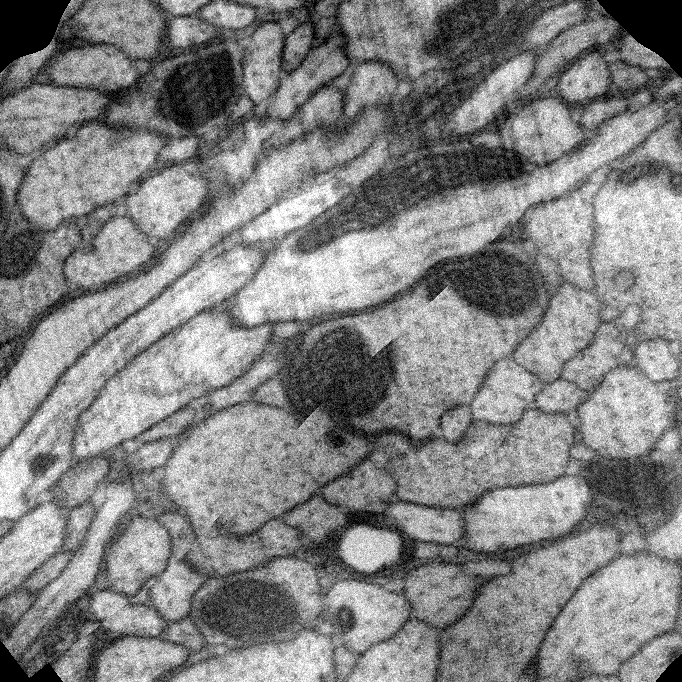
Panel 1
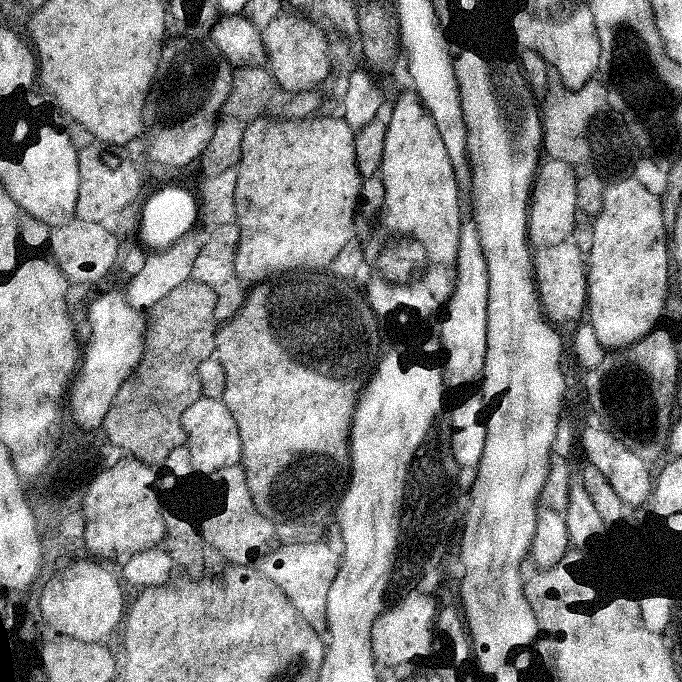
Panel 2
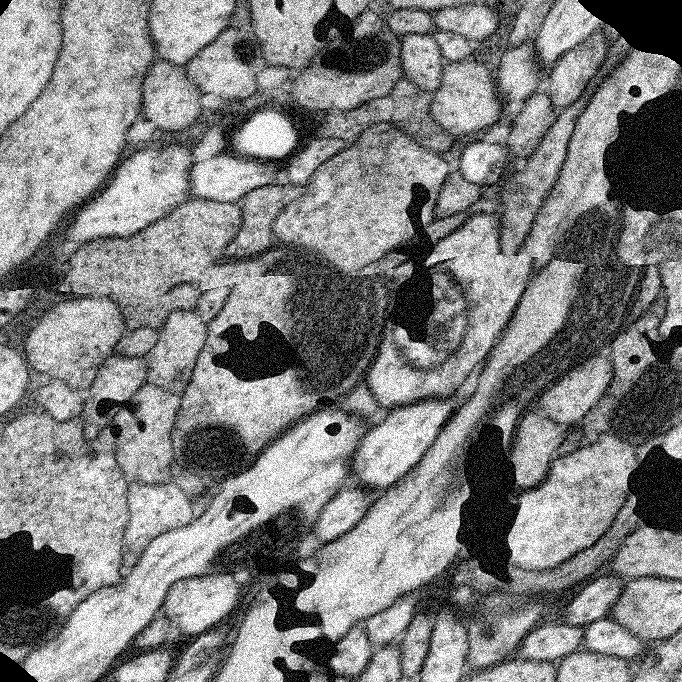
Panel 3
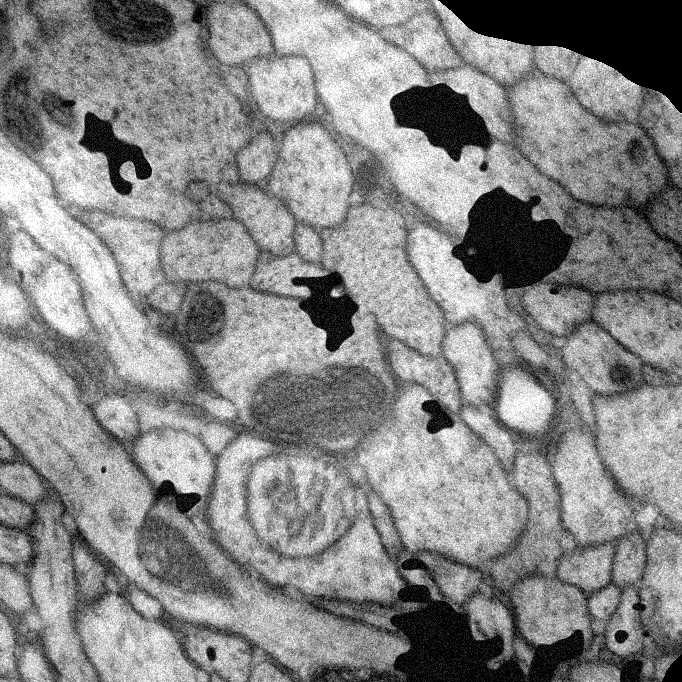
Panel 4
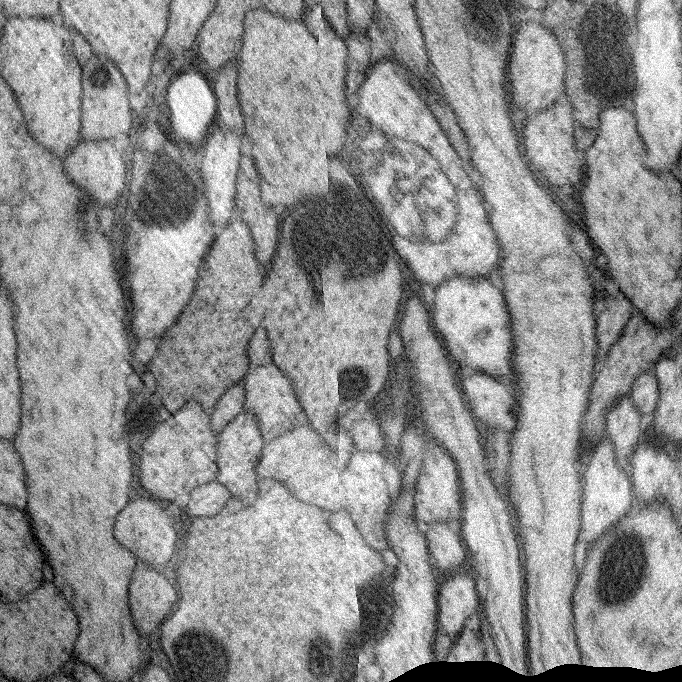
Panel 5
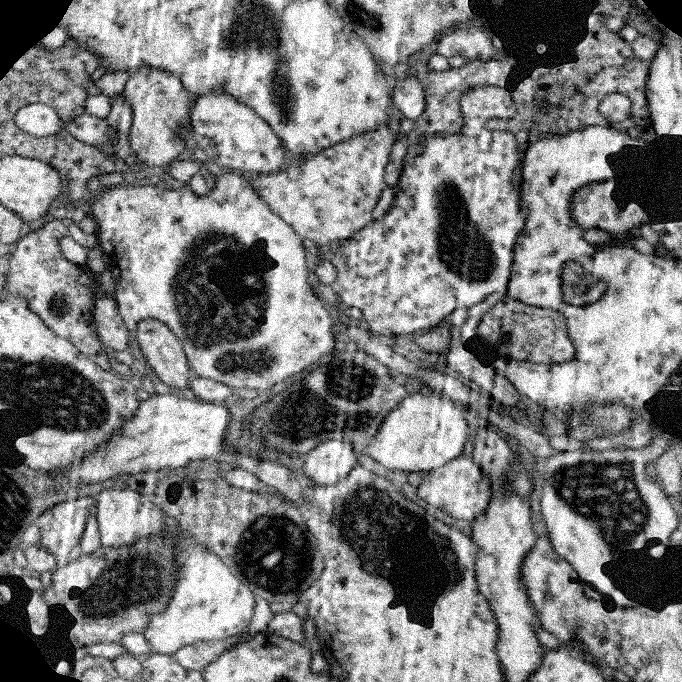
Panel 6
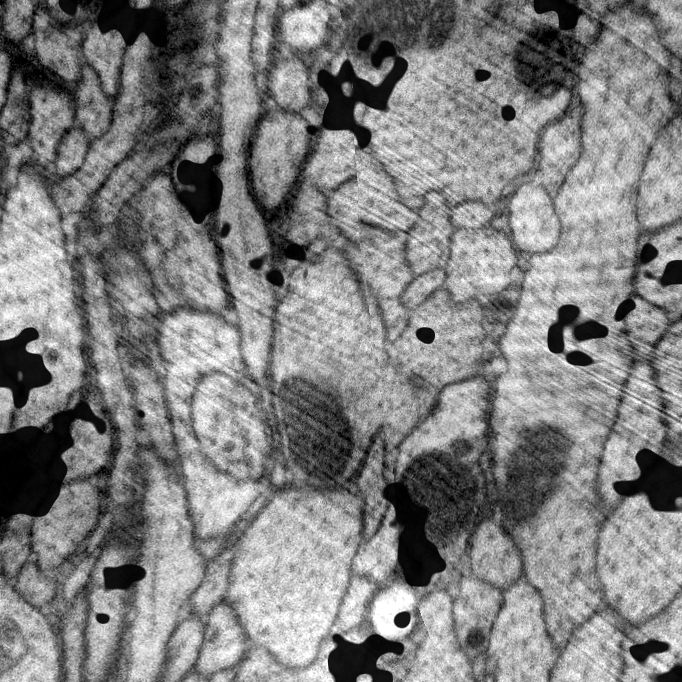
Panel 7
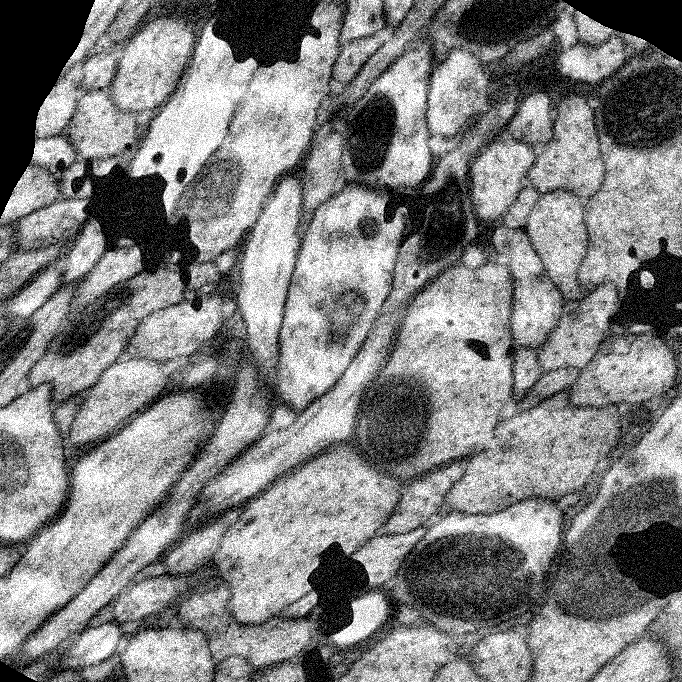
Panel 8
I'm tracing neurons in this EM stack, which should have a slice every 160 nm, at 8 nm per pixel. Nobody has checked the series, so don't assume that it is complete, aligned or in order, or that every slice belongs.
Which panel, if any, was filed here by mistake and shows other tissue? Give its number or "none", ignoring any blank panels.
6

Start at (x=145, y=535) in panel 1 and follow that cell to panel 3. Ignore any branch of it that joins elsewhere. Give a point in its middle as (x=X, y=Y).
(x=467, y=99)

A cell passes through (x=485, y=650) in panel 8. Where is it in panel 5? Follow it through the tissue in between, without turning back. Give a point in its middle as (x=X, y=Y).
(x=103, y=170)

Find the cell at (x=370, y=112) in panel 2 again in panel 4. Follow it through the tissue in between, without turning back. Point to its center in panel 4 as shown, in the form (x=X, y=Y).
(x=491, y=624)

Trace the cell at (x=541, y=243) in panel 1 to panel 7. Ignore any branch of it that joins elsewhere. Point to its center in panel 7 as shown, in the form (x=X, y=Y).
(x=341, y=152)

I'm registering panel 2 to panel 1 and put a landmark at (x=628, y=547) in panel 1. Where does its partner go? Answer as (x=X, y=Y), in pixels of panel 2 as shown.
(x=7, y=446)

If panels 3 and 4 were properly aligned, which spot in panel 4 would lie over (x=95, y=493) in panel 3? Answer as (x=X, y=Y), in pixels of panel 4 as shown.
(x=159, y=184)

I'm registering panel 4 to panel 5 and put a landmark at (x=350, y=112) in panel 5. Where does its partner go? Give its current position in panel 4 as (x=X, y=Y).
(x=376, y=502)

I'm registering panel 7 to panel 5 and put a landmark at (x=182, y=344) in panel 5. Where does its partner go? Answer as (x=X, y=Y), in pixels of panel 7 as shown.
(x=452, y=350)

